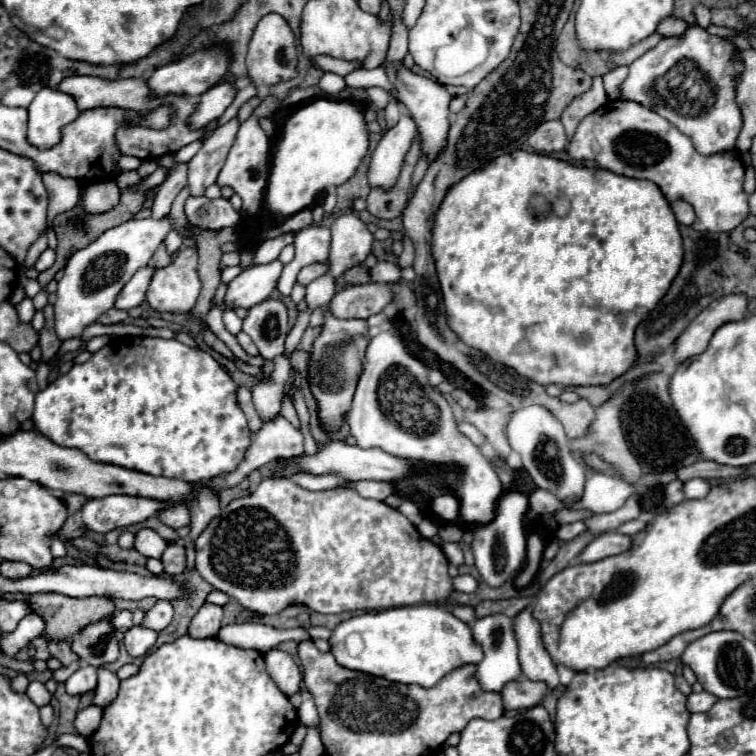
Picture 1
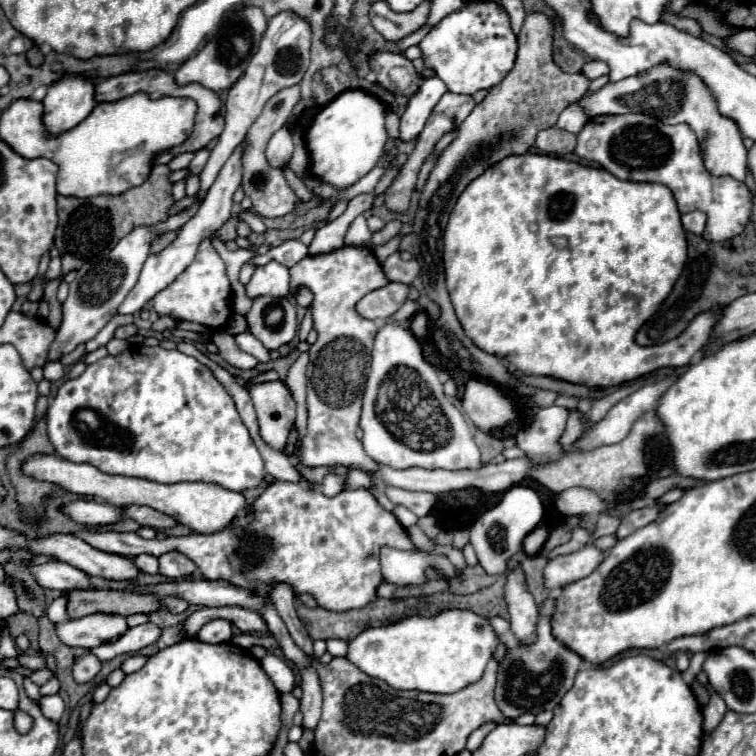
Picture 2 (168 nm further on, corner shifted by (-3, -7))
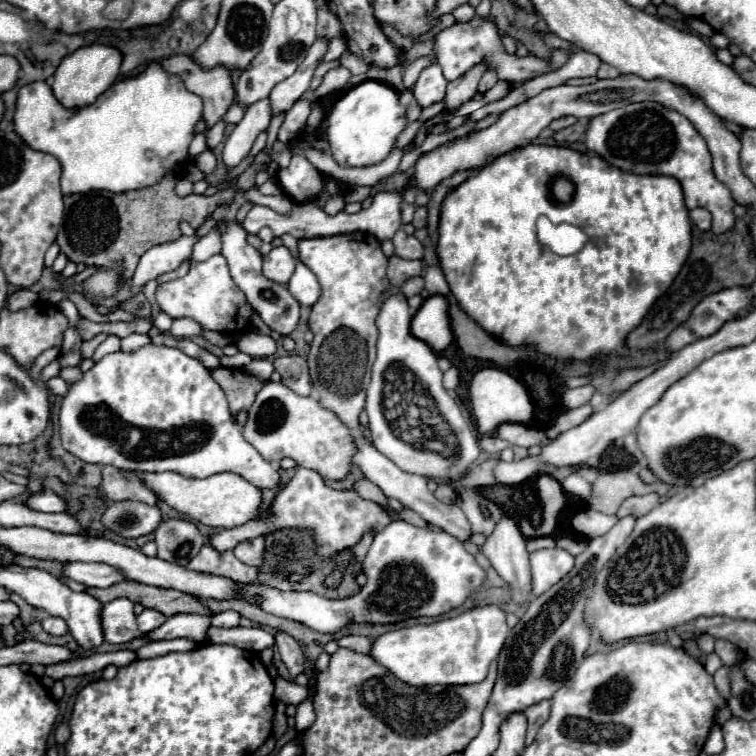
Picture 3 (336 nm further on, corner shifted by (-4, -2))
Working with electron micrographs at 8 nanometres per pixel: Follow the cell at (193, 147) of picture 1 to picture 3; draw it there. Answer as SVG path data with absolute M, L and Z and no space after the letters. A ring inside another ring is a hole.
M232 105L228 111L226 111L226 115L222 117L222 121L226 123L226 125L236 125L240 119L242 119L242 115L244 115L244 111L246 109L242 109L242 105Z

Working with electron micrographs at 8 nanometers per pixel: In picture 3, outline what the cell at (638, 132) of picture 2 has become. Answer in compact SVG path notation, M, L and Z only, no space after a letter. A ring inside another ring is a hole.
M646 101L630 103L622 109L598 115L590 119L586 129L588 151L594 151L610 165L636 173L636 175L670 175L676 177L684 189L684 203L688 209L704 207L712 213L712 231L716 235L726 233L734 227L734 197L730 189L714 177L710 151L696 131L696 127L680 113L668 111L666 107Z

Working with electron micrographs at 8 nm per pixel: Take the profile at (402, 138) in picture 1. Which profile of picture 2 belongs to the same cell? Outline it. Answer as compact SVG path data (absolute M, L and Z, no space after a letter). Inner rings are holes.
M425 78L417 90L417 94L413 94L413 98L407 104L407 110L401 116L401 140L409 142L415 140L419 136L419 132L423 130L431 110L435 108L435 104L439 102L439 98L447 92L447 86L441 78Z

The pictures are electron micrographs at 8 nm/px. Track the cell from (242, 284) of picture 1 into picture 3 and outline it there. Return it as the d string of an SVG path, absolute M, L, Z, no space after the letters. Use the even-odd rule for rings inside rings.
M276 247L264 257L264 277L274 283L288 283L294 271L294 257L286 247Z

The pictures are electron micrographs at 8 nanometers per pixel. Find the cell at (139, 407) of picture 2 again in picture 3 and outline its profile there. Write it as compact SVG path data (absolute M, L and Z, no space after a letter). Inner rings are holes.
M146 345L134 353L124 353L124 351L118 351L118 353L110 353L106 355L102 361L98 361L90 371L84 373L82 379L78 379L76 383L72 383L68 387L68 393L62 397L62 405L60 405L60 437L62 437L62 445L68 453L72 453L74 457L86 461L86 463L96 463L96 465L112 465L112 467L118 467L118 469L126 469L126 471L172 471L172 473L178 473L182 477L192 477L192 479L204 479L204 477L210 477L210 475L216 475L216 473L224 473L224 471L230 471L230 473L236 473L240 477L244 477L248 483L252 483L254 487L258 489L276 489L278 483L280 483L280 477L278 477L278 469L274 463L266 461L242 435L242 427L236 423L234 415L230 413L230 407L228 407L228 399L224 395L224 391L220 389L220 385L212 379L212 373L196 359L188 357L186 353L182 353L180 349L176 347L164 347L164 345Z

